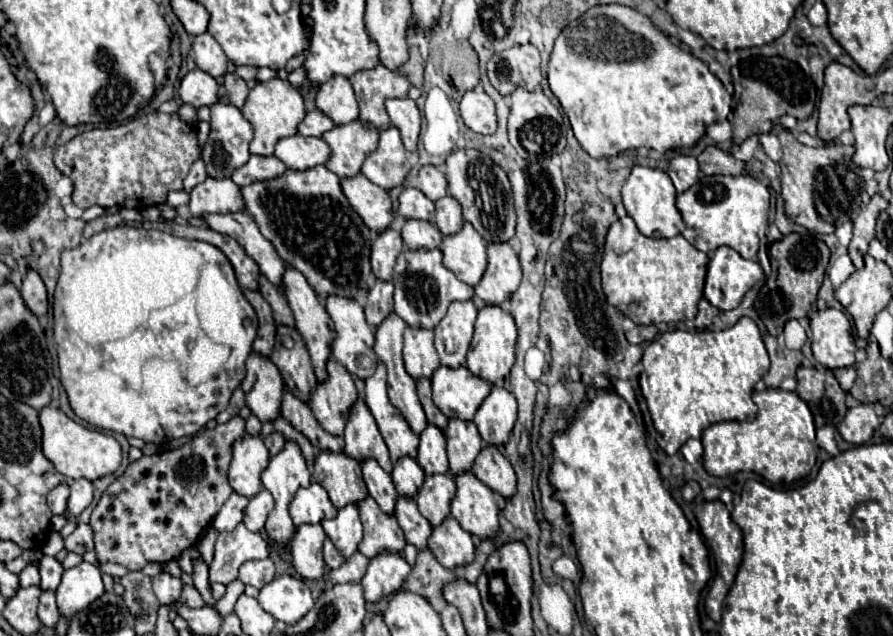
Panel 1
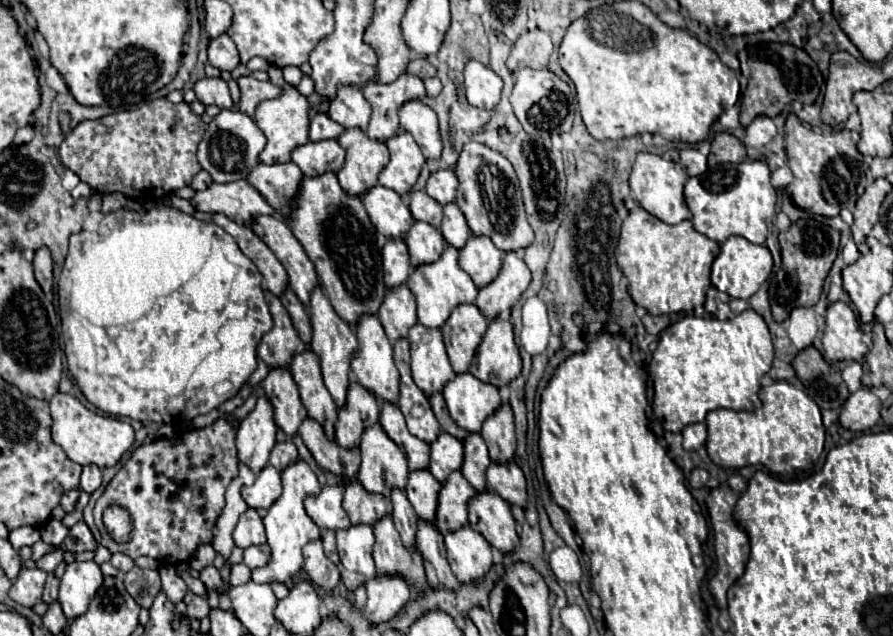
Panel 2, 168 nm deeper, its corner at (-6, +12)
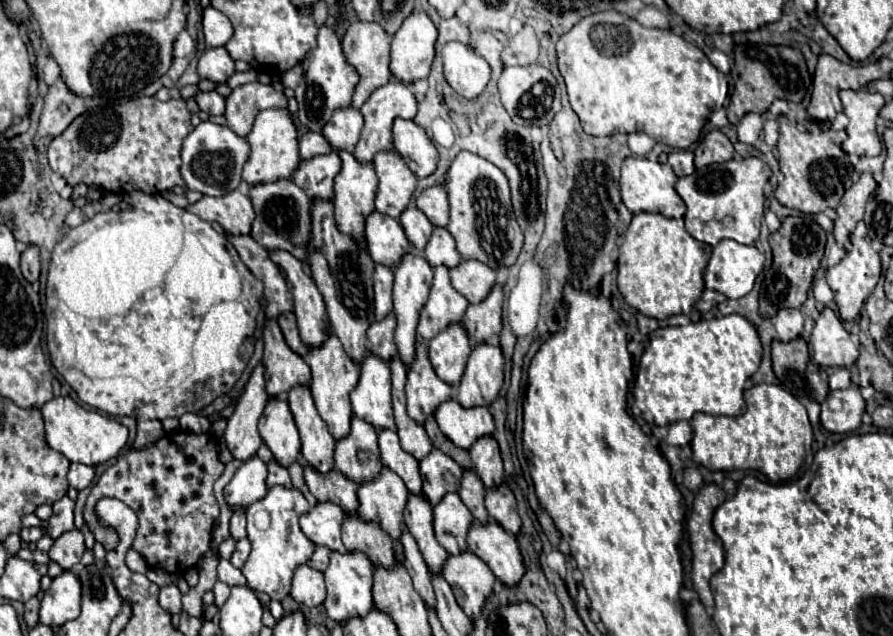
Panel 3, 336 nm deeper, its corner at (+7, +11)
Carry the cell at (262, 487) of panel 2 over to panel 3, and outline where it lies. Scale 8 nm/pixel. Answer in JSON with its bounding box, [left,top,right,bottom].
[223,455,267,507]

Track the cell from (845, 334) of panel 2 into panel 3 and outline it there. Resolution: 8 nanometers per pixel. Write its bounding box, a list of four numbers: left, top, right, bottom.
[811,307,859,367]

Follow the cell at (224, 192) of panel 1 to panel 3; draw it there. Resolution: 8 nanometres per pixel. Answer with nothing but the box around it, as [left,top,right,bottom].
[187,191,255,235]

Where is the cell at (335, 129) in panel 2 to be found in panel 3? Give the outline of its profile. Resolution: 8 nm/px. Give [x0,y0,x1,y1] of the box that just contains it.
[299,133,331,159]

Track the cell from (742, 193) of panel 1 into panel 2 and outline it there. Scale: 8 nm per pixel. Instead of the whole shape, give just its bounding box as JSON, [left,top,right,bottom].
[684,160,776,244]

